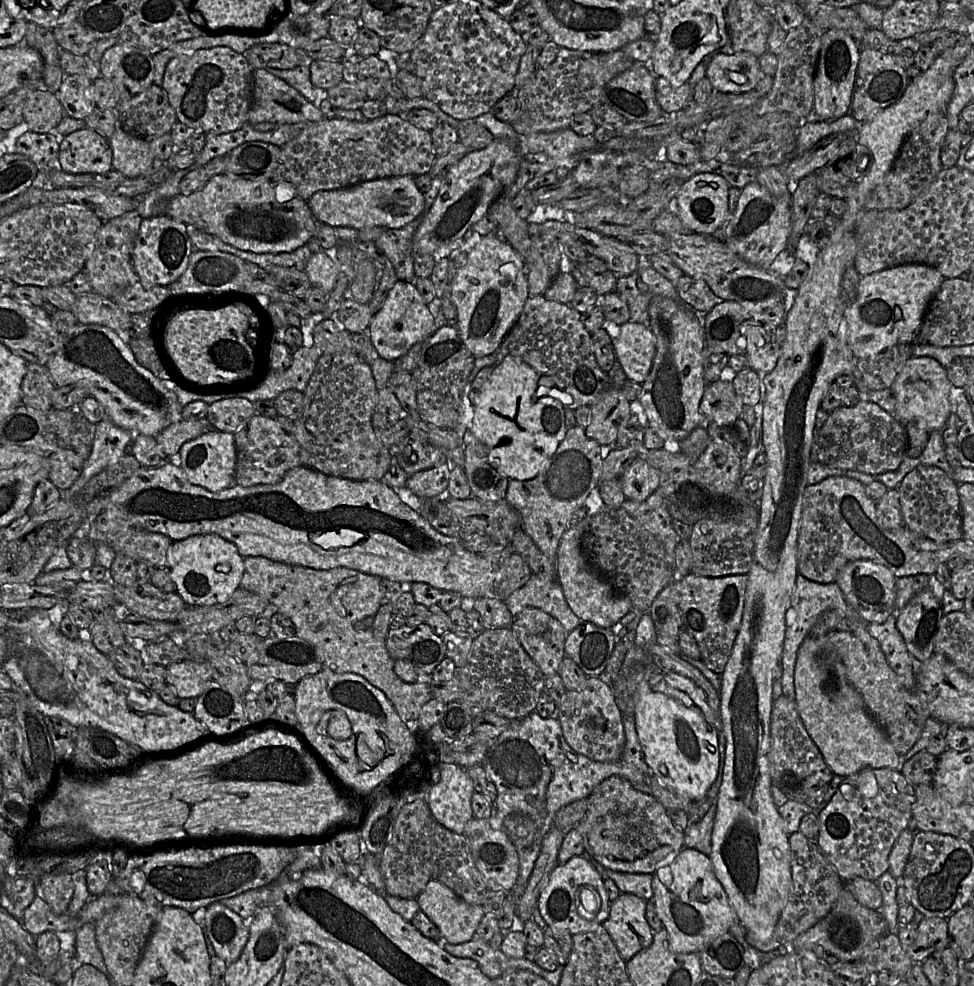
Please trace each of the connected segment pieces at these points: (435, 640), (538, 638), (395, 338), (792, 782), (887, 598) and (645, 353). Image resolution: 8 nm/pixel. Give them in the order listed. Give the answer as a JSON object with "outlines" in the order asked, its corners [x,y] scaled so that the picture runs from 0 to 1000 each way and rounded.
{"outlines":[[[[438,632],[425,635],[415,634],[400,638],[395,652],[398,662],[403,669],[418,668],[425,673],[433,685],[437,686],[441,686],[447,676],[457,667],[457,655],[454,645],[444,640]]],[[[539,616],[527,625],[525,638],[560,687],[573,683],[583,642],[572,628],[552,617]]],[[[408,286],[383,319],[378,339],[388,360],[398,366],[406,366],[424,350],[436,345],[445,337],[445,331],[446,322],[428,291],[422,287]]],[[[804,704],[794,710],[791,744],[791,783],[794,797],[801,799],[810,810],[826,813],[833,802],[844,796],[851,796],[856,784],[826,739],[816,710]]],[[[894,568],[871,571],[861,581],[858,591],[869,610],[891,632],[907,633],[919,621],[920,585],[906,572]]],[[[645,326],[629,344],[632,365],[645,385],[659,389],[667,378],[674,345],[666,332]]]]}

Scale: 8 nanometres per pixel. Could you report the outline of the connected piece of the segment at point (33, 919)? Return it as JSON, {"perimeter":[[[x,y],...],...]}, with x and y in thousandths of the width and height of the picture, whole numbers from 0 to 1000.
{"perimeter":[[[36,908],[33,916],[25,923],[22,936],[30,946],[38,949],[46,944],[78,945],[80,943],[78,941],[78,933],[79,928],[56,927],[42,909]]]}

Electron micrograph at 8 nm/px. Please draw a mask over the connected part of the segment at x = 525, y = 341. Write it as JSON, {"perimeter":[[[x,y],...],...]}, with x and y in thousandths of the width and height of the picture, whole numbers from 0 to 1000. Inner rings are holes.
{"perimeter":[[[557,299],[543,300],[512,353],[505,359],[488,363],[480,387],[485,387],[496,372],[507,372],[518,361],[526,360],[540,367],[554,380],[568,382],[570,392],[576,398],[579,414],[591,416],[595,412],[607,412],[627,392],[623,378],[612,366],[607,340],[599,330],[598,318],[584,308],[563,304]]]}

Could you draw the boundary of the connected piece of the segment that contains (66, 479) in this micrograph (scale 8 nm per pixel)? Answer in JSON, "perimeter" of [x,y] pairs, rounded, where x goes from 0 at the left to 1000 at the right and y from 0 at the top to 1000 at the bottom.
{"perimeter":[[[63,456],[49,463],[51,487],[62,498],[70,497],[81,485],[88,467],[75,456]]]}

